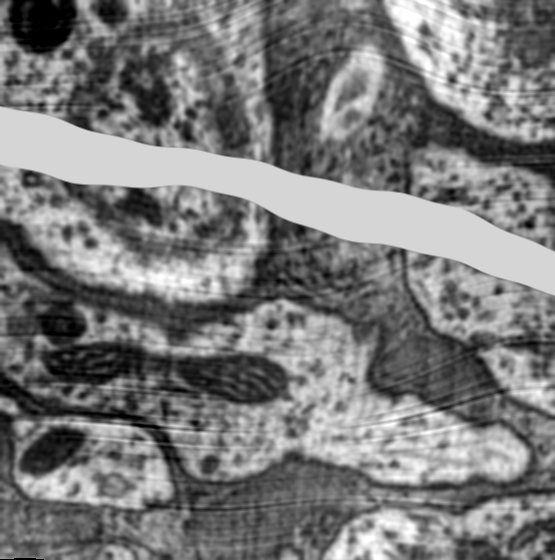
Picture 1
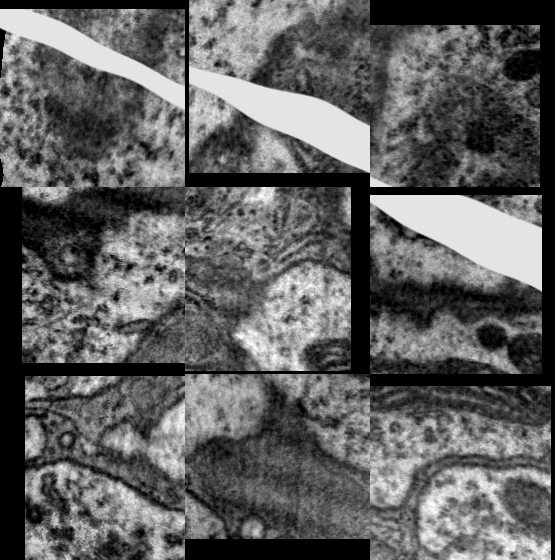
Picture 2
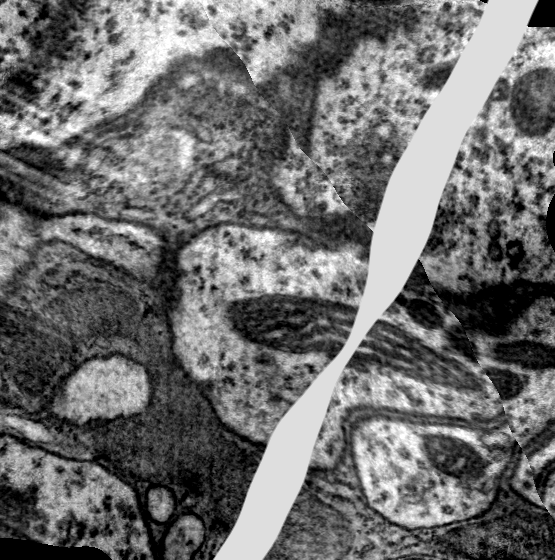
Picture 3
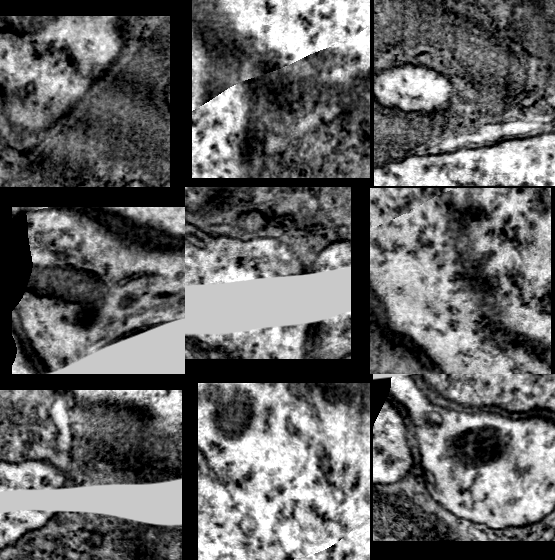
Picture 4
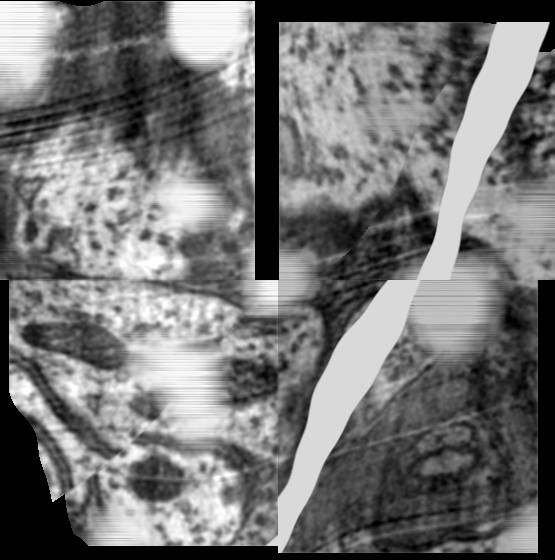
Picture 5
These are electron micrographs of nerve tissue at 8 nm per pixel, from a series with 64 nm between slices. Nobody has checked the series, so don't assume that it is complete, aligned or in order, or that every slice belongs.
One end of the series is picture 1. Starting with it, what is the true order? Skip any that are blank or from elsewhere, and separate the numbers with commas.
1, 2, 3, 4, 5

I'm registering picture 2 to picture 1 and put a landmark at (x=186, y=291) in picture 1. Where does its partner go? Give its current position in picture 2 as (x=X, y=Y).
(x=411, y=290)

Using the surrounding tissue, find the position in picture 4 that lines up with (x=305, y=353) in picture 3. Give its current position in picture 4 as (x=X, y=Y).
(x=13, y=39)

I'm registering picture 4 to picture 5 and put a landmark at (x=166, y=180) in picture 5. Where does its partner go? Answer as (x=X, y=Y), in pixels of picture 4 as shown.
(x=351, y=499)

